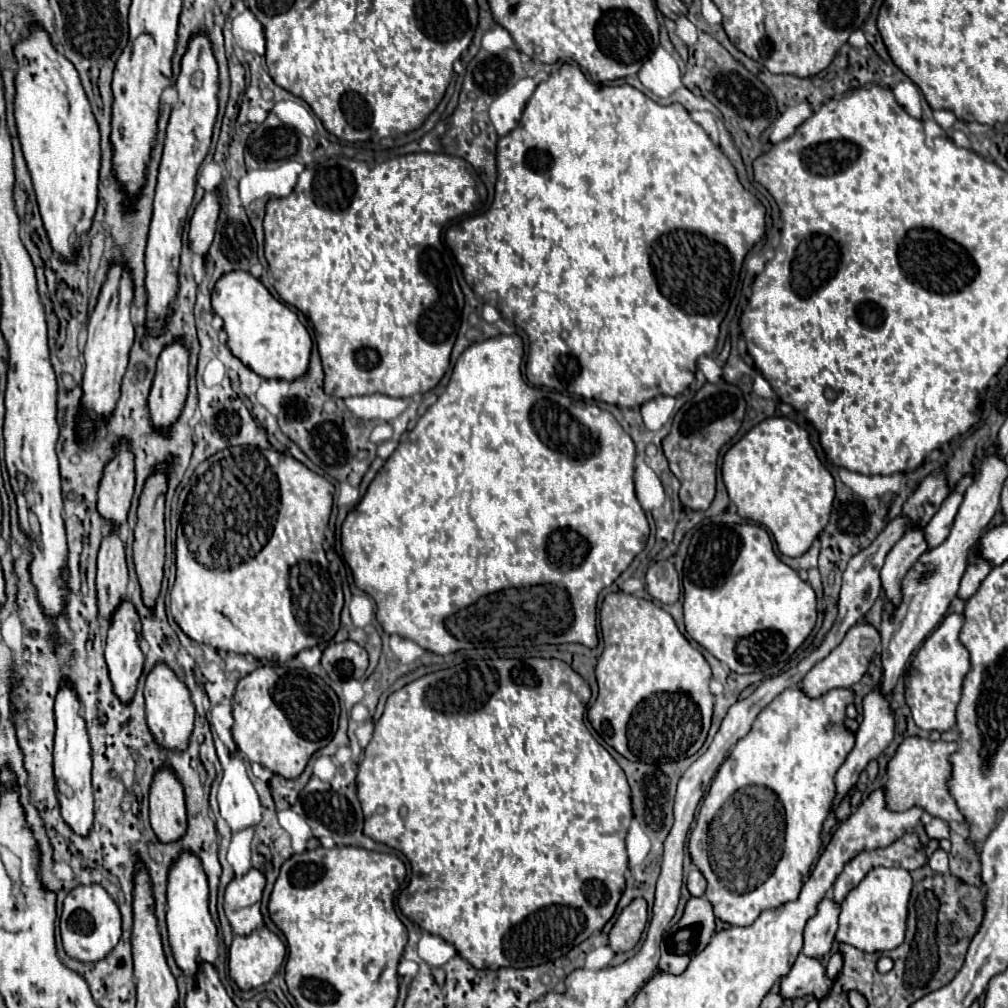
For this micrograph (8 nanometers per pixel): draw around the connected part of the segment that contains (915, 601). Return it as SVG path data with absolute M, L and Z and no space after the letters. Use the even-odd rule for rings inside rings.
M991 455L983 461L979 467L979 473L975 475L973 485L967 489L965 499L959 507L959 513L955 517L955 523L951 527L949 537L937 545L935 549L925 551L915 565L909 569L909 573L901 581L901 605L885 603L881 611L881 681L879 691L881 695L889 697L899 681L899 675L903 673L907 661L911 659L913 651L925 641L925 637L939 625L943 619L949 603L955 599L959 581L967 567L967 557L973 551L977 539L993 519L995 511L999 509L999 493L1003 487L1003 481L1007 479L1007 465L997 455Z

